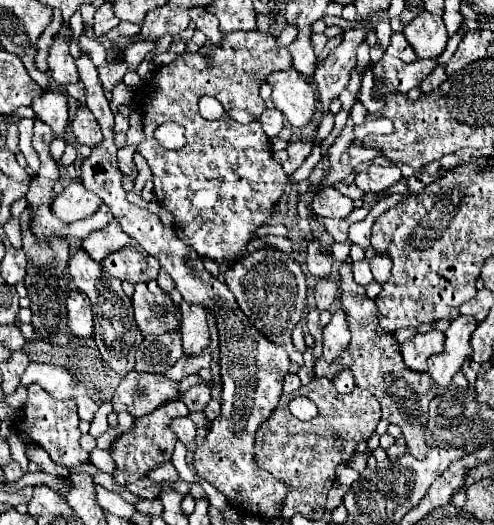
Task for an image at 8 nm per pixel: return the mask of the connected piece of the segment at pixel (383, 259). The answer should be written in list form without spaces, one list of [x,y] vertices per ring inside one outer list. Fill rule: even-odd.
[[[378,253],[372,261],[370,261],[370,267],[372,267],[372,275],[378,283],[384,283],[390,279],[390,267],[392,267],[392,257],[390,255],[382,255]]]

